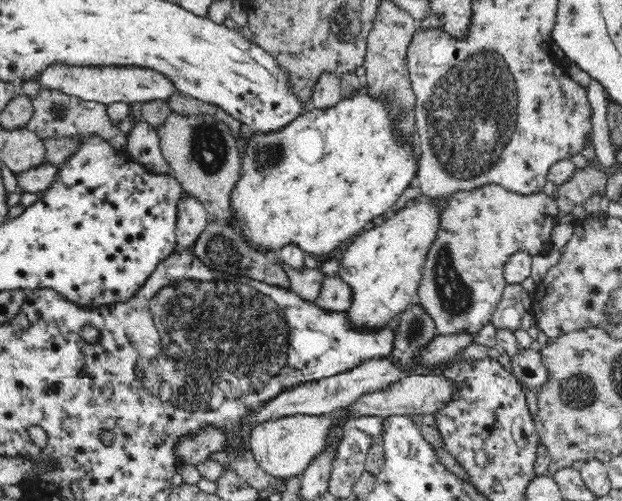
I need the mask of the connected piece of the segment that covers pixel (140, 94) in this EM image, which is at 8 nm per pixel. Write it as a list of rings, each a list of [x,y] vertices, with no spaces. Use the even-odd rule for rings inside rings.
[[[57,62],[31,80],[38,82],[40,88],[57,90],[105,106],[114,102],[125,102],[130,105],[134,102],[143,104],[154,100],[165,101],[176,91],[175,85],[167,76],[137,67],[71,67]]]

